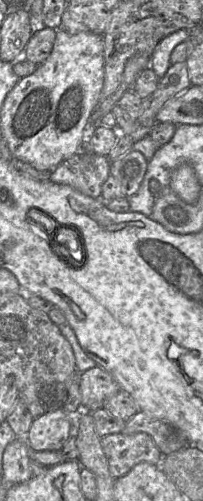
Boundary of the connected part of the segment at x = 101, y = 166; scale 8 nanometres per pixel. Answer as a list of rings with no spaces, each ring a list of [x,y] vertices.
[[[80,150],[51,171],[49,181],[69,185],[91,198],[101,198],[102,185],[110,176],[108,156]]]

